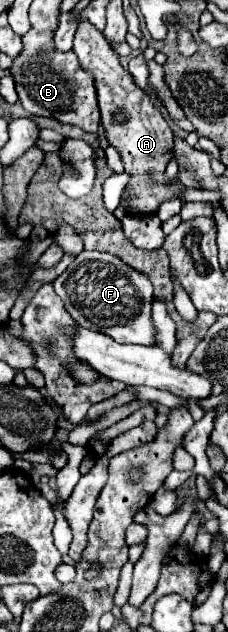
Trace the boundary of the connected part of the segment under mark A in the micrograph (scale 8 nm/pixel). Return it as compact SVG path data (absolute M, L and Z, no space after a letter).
M81 22L75 32L75 44L73 52L77 54L81 66L95 74L95 86L97 86L97 98L101 108L101 126L105 130L105 138L109 146L113 146L125 166L125 172L131 176L123 198L121 208L139 218L147 218L151 214L157 214L159 206L167 200L179 198L183 200L185 186L179 178L167 178L165 166L171 156L171 126L163 118L161 110L153 104L153 100L133 82L133 76L119 64L117 54L111 50L109 42L103 38L101 32L89 22Z

